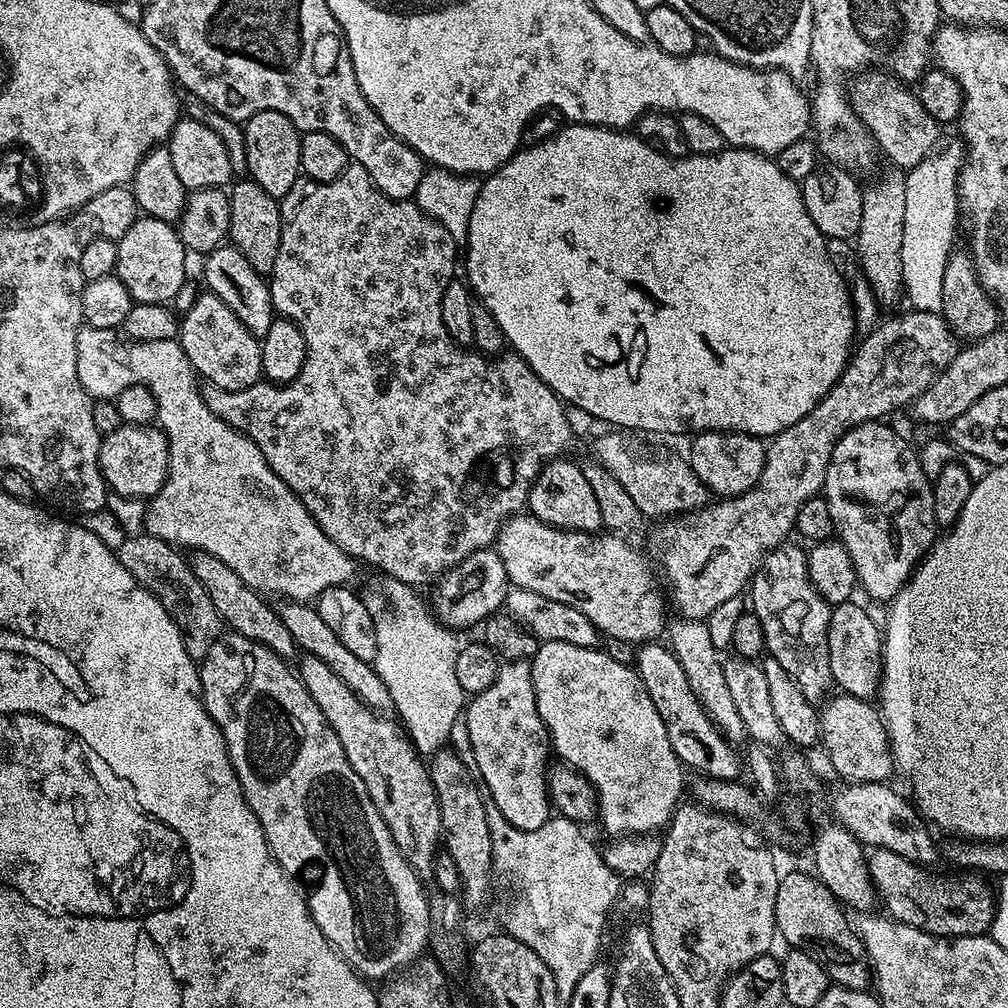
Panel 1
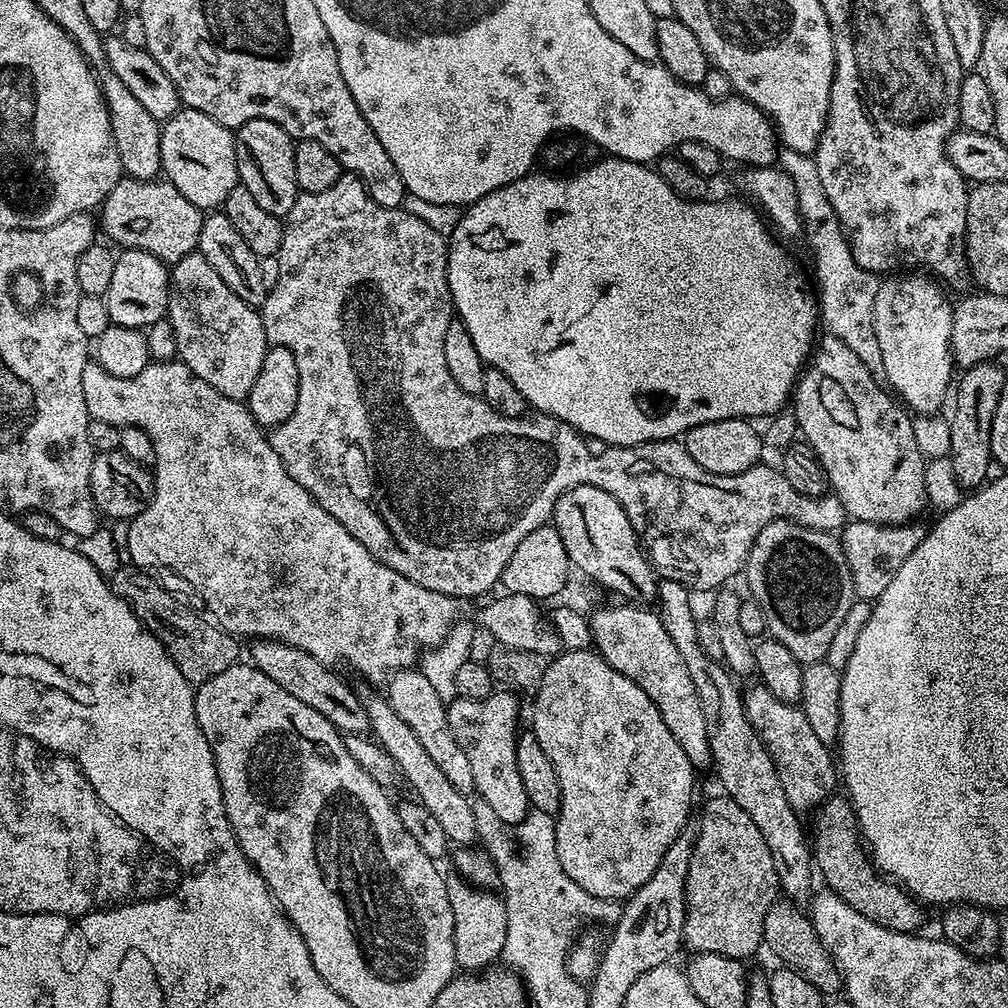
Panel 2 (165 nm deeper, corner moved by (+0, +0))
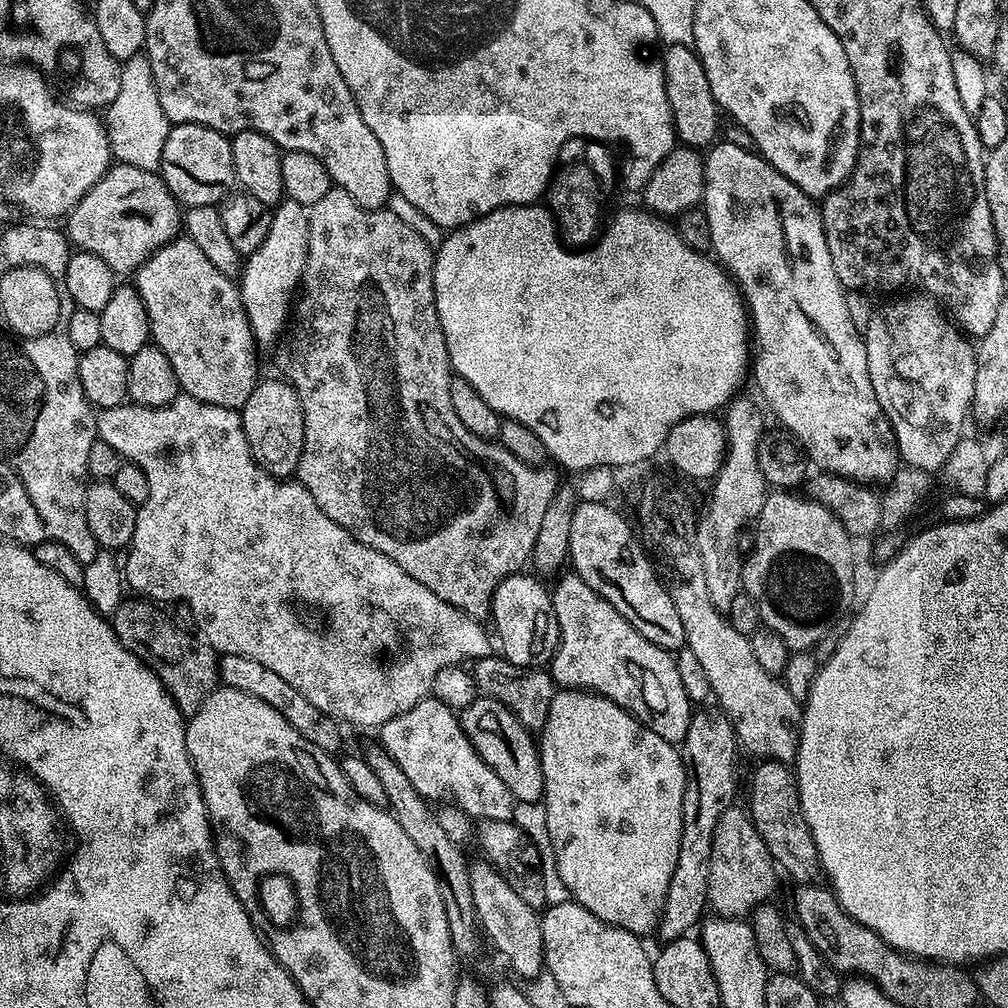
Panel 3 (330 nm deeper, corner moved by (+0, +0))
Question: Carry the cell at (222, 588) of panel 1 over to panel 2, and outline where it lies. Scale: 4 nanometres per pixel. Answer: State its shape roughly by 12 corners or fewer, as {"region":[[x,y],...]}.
{"region":[[277,640],[251,663],[341,734],[369,731],[339,671]]}

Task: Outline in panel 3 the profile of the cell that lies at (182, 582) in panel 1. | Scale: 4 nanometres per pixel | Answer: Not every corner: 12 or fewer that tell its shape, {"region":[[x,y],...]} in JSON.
{"region":[[147,598],[110,615],[116,639],[193,716],[218,656]]}

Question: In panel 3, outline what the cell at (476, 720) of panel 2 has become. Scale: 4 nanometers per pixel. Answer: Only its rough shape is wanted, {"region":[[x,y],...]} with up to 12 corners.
{"region":[[430,694],[378,730],[429,802],[473,821],[518,801]]}

